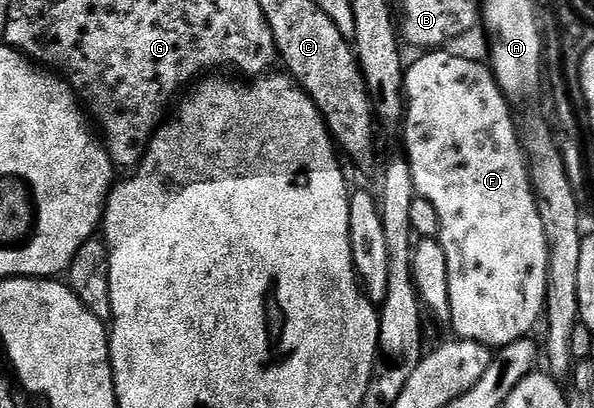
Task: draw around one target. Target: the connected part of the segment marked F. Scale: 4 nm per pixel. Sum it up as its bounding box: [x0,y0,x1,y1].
[401,50,550,350]

